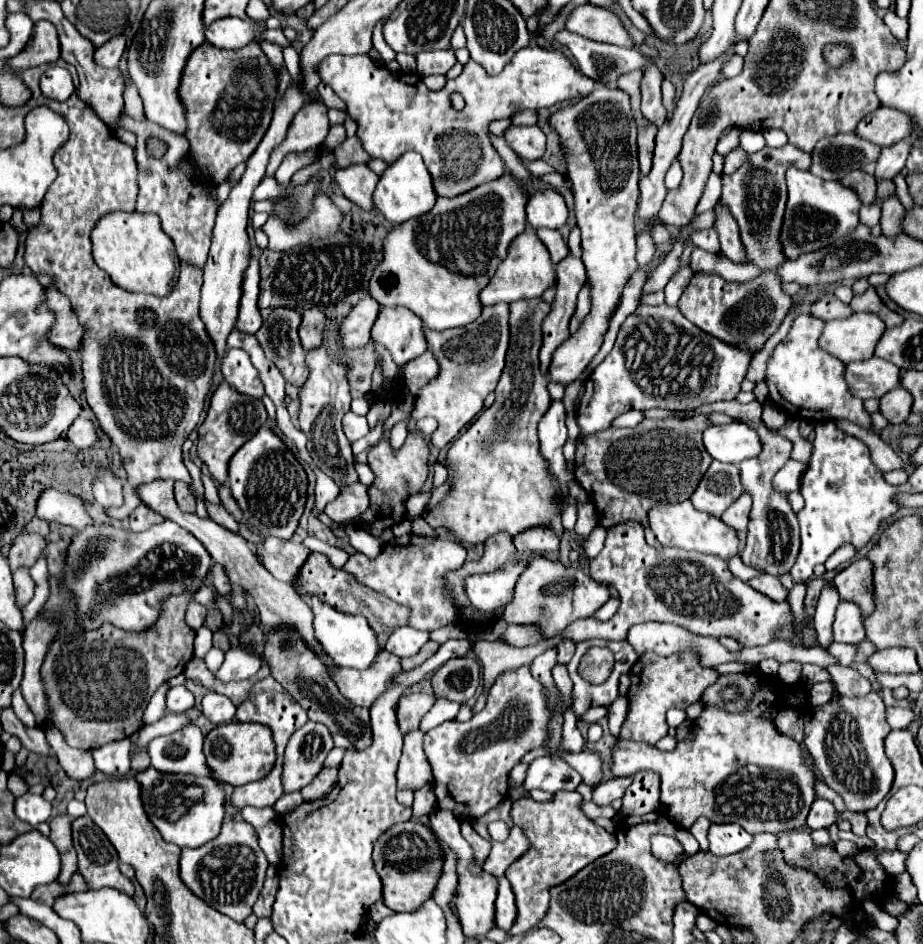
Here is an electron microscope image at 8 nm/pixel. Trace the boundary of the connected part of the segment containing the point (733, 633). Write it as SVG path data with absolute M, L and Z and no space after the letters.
M633 520L608 530L602 552L590 560L590 576L598 582L616 586L622 602L618 612L608 622L600 622L595 617L576 620L554 638L544 638L538 644L524 648L514 648L504 642L476 642L474 652L484 666L486 690L490 690L500 672L530 664L538 654L546 652L548 648L556 648L564 640L624 640L630 626L648 620L670 622L698 636L730 636L742 646L762 646L774 642L778 640L776 636L780 626L794 626L794 616L786 600L774 602L768 596L756 592L728 570L726 560L700 552L686 552L680 548L654 548L644 540L642 524Z

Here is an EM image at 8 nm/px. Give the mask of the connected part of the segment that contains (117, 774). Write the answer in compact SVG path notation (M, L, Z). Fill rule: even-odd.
M120 740L120 742L110 742L102 748L96 748L92 752L96 768L104 772L108 778L126 778L130 772L130 740Z

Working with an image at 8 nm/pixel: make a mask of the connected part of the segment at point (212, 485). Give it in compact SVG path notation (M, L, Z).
M204 474L202 480L204 480L204 496L206 496L206 500L212 502L212 504L218 504L220 498L218 498L218 486L216 486L216 482L208 474Z

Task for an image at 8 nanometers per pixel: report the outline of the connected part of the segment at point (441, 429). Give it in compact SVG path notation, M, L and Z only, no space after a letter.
M496 304L484 306L482 314L468 326L450 328L444 332L424 328L428 352L434 354L440 364L440 370L438 376L434 376L424 388L418 390L414 418L420 420L432 416L438 420L438 428L430 438L432 446L440 450L446 448L460 434L460 430L470 424L470 420L482 410L484 398L494 392L504 368L504 356L510 342L508 318L510 308L504 304Z

